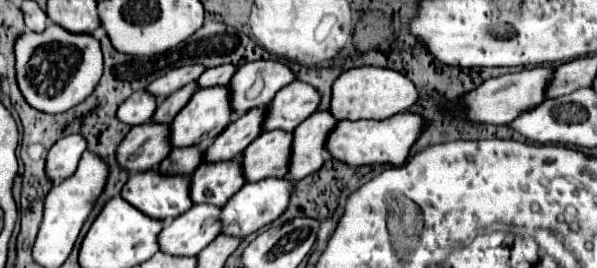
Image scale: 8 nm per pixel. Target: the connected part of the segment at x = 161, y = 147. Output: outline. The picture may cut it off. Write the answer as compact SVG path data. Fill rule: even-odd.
M144 123L132 127L116 149L116 161L128 173L156 169L170 153L168 125Z

